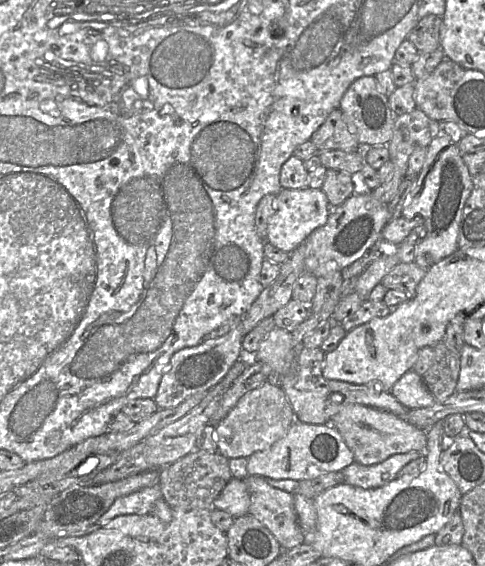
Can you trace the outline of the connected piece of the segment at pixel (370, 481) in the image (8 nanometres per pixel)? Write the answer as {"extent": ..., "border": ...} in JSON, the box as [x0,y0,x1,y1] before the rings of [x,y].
{"extent":[341,451,424,489],"border":[[[409,451],[394,454],[374,465],[362,465],[354,461],[341,471],[344,479],[343,483],[364,489],[384,486],[396,479],[399,471],[421,454],[424,453],[421,451]]]}

